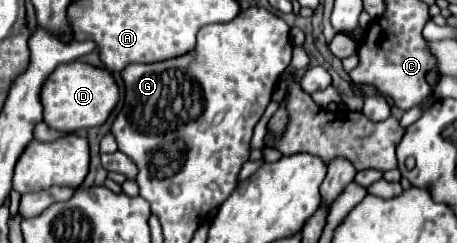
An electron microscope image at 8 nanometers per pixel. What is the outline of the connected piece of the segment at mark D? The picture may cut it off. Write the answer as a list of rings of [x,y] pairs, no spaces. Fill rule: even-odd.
[[[85,62],[57,66],[43,82],[39,100],[43,104],[43,122],[59,132],[75,132],[81,128],[101,126],[119,100],[119,88],[105,68],[95,68]]]

